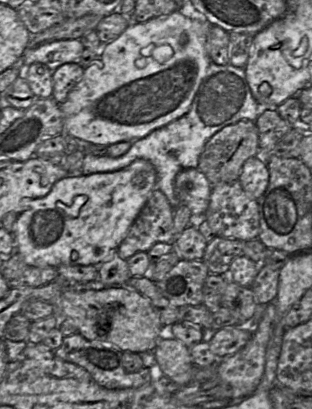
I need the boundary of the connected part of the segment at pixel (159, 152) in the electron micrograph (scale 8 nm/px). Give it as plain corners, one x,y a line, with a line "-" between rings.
211,61
206,76
195,95
190,110
179,119
158,128
146,137
132,141
130,149
120,157
86,154
80,175
113,172
124,169
137,159
152,163
156,170
156,188
163,192
173,208
180,204
175,191
175,177
184,169
197,168
206,142
219,130
240,120
255,122
262,112
248,85
244,68
230,63
217,65

